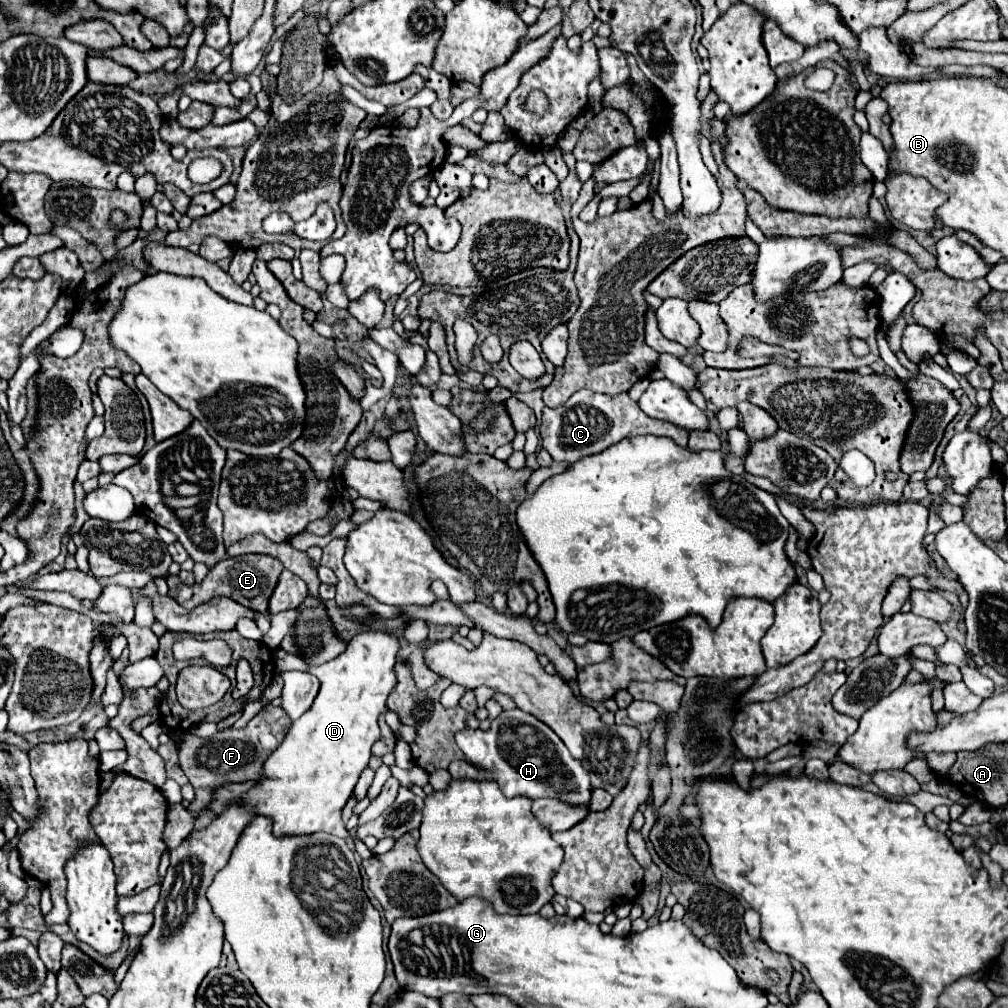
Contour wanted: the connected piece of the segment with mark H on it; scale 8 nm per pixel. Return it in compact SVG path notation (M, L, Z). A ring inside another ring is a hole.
M521 710L499 714L488 730L461 730L455 734L455 742L467 758L467 764L457 762L459 776L463 778L493 780L507 796L523 794L531 800L559 798L587 804L591 798L591 780L581 762L569 754L567 746L547 724ZM475 766L481 766L483 770Z

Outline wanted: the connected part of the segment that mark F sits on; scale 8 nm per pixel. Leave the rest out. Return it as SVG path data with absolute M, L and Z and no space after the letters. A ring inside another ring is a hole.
M267 706L243 730L229 728L213 738L199 738L189 732L183 734L183 742L179 744L177 752L179 752L179 764L185 772L185 776L189 778L191 786L195 788L195 800L189 806L191 812L199 814L199 818L195 820L195 828L207 826L207 822L213 822L217 818L205 810L205 804L211 800L213 790L223 786L229 778L245 778L245 780L259 778L263 762L283 742L283 738L285 738L283 730L289 724L291 724L291 720L281 708Z

